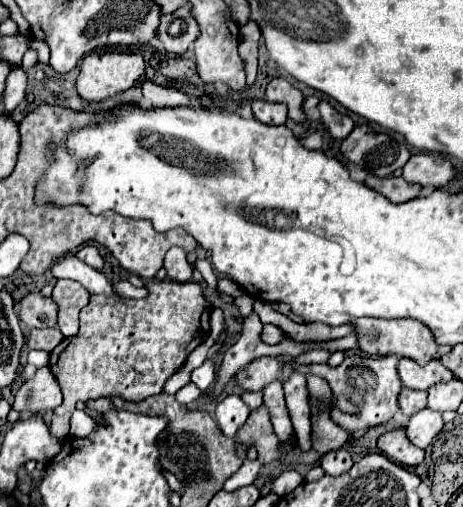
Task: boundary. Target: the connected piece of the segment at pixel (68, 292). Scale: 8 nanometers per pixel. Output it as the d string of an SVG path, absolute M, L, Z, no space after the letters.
M60 279L54 285L52 299L58 303L58 327L64 337L72 337L78 331L78 313L82 307L88 305L90 293L76 281Z

